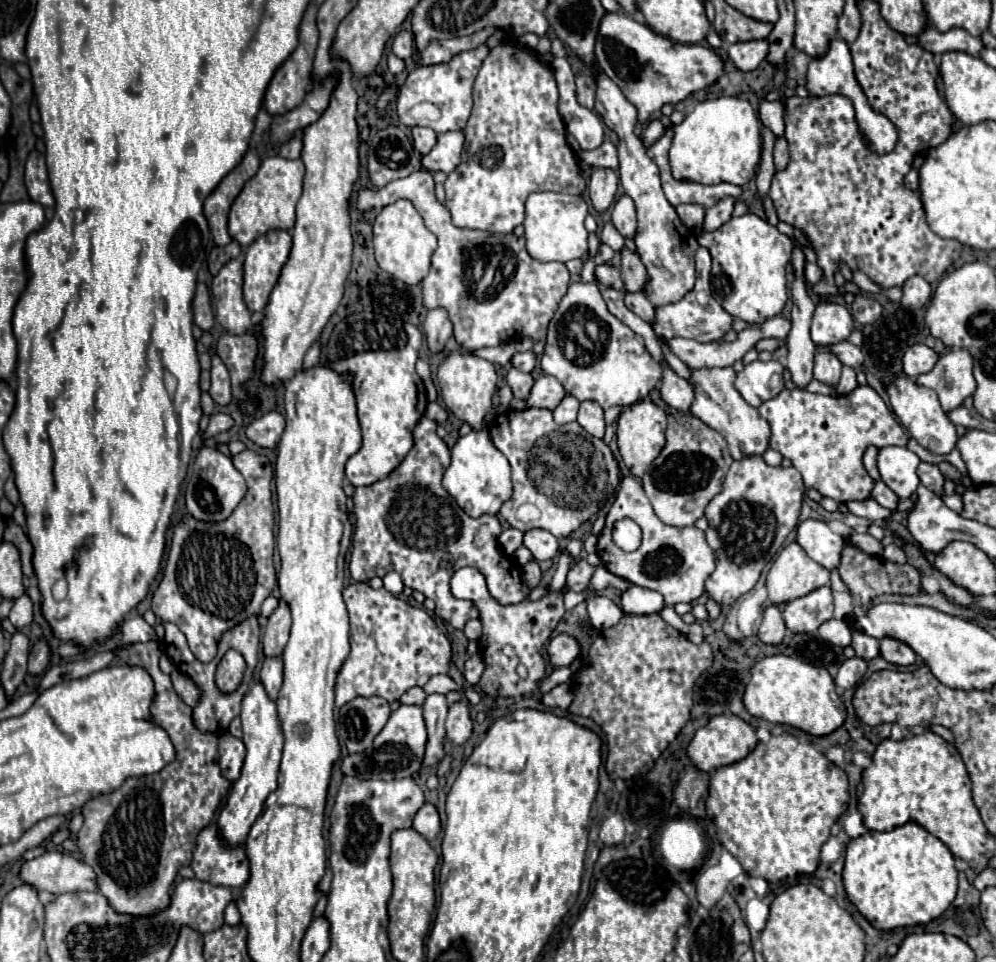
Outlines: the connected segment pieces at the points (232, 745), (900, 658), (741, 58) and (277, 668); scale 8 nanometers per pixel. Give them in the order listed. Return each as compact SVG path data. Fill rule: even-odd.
M225 733L219 737L219 753L223 759L223 763L219 761L223 777L227 777L229 781L239 779L239 771L243 769L243 755L247 753L243 741L233 737L231 733Z
M883 637L879 641L879 651L881 651L881 657L887 659L889 663L905 665L905 667L915 663L915 651L911 651L911 647L907 647L903 641L897 641L897 639Z
M747 41L747 43L733 43L727 49L729 61L741 71L753 71L759 63L767 57L767 41Z
M267 657L261 667L261 683L271 699L277 699L277 693L283 683L283 659L281 657Z

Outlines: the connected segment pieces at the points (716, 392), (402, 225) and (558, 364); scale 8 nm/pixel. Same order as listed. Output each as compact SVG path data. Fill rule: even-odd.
M725 367L725 369L703 369L695 371L691 369L689 383L695 389L695 401L691 405L691 413L699 417L703 423L707 423L711 429L719 431L725 441L729 443L733 459L741 459L745 455L761 455L769 447L769 423L759 417L757 409L747 405L739 391L735 389L735 369Z
M397 201L381 209L373 223L373 245L375 245L375 259L379 267L391 273L395 279L407 285L419 285L429 271L431 255L437 247L435 235L425 227L423 217L411 205L411 201Z
M581 281L569 285L567 295L561 299L559 309L549 323L541 369L543 373L557 377L567 395L573 395L579 401L597 401L603 409L613 405L633 405L645 399L661 381L661 365L651 359L643 337L633 333L625 323L609 313L597 283ZM591 321L599 327L595 337L589 337L585 329Z

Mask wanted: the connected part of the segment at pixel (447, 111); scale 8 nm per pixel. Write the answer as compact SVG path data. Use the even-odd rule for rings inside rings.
M481 43L479 47L471 49L471 51L463 51L459 55L455 55L449 63L441 63L441 65L431 65L431 67L423 67L419 65L417 69L409 71L409 77L405 79L405 83L399 87L399 97L397 97L397 115L399 121L407 127L413 125L425 125L431 127L435 133L447 133L447 131L461 131L469 119L471 113L471 93L473 93L473 83L475 77L479 73L479 67L483 65L483 59L489 55L489 47L487 43ZM421 101L429 101L433 105L439 107L441 111L441 119L437 121L427 121L427 119L413 119L409 117L409 109Z

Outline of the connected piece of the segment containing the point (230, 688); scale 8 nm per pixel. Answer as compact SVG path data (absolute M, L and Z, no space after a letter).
M227 651L215 674L216 685L223 693L232 693L243 679L245 659L237 651Z

